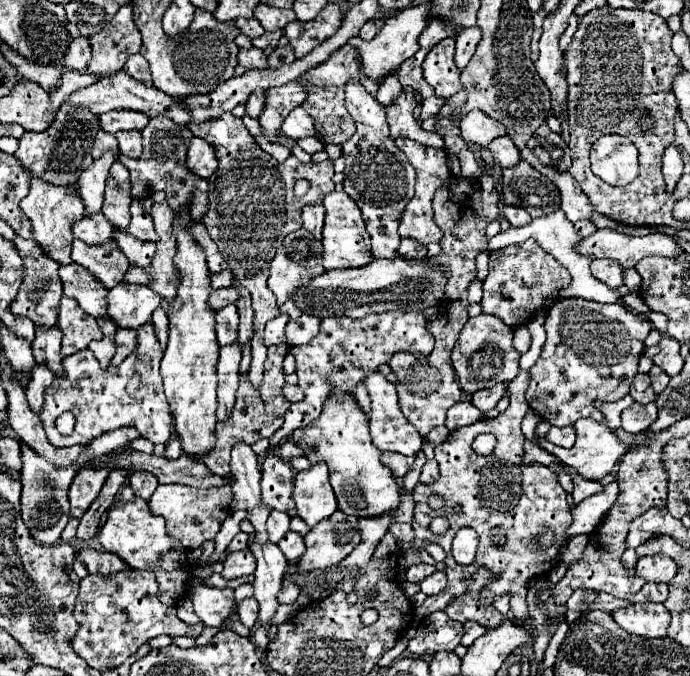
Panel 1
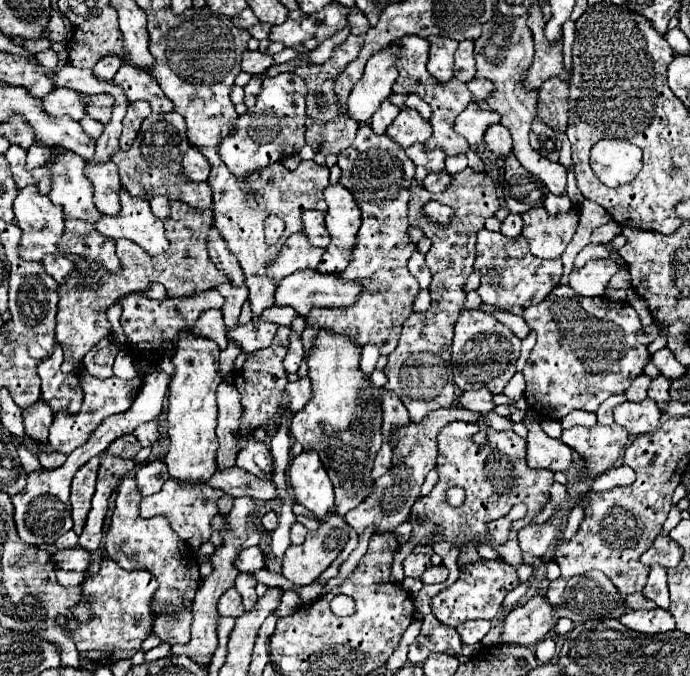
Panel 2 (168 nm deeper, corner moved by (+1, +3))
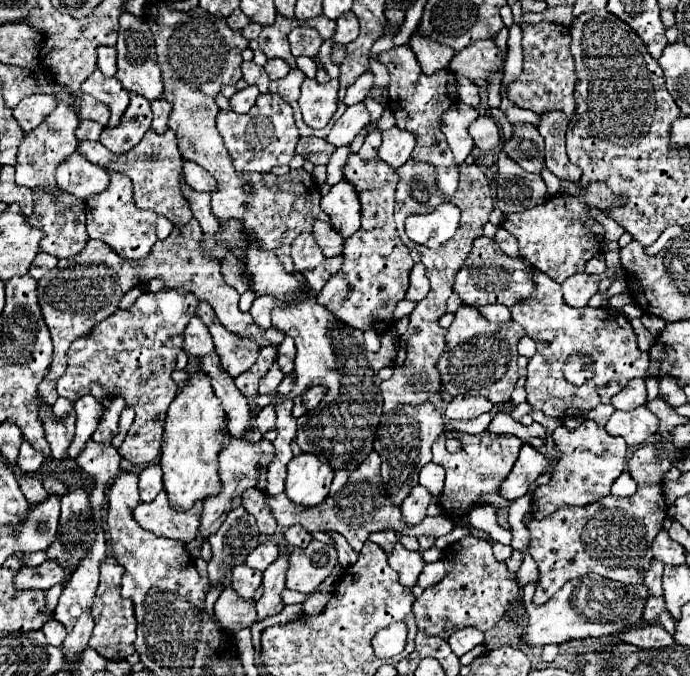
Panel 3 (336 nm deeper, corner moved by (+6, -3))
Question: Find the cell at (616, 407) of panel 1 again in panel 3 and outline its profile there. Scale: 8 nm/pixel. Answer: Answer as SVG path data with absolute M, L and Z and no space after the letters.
M597 405L589 415L585 415L587 419L593 419L593 421L597 421L597 425L605 425L607 423L607 419L611 417L611 413L613 413L615 409L611 407L611 405Z

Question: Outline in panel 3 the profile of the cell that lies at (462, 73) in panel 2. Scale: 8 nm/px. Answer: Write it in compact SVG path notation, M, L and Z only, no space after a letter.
M457 77L457 93L459 93L459 99L463 101L463 103L467 103L469 107L477 107L479 105L479 87L471 81L471 79L467 79L467 77Z

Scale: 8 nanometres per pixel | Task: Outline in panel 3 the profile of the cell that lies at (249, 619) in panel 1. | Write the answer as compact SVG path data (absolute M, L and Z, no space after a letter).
M235 565L231 575L231 587L237 591L239 597L245 599L253 599L255 589L261 585L261 571L251 569L247 565Z

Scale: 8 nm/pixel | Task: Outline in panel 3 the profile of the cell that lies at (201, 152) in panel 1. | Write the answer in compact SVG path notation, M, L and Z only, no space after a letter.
M185 161L183 163L183 177L185 177L185 183L189 183L189 187L195 189L195 191L211 193L211 191L217 189L215 179L203 167L199 167L197 163Z

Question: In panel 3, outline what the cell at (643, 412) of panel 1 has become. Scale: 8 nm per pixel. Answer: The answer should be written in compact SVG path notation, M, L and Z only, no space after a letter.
M641 405L633 411L615 411L609 417L605 429L611 435L625 437L627 445L637 447L657 433L657 417L645 405Z

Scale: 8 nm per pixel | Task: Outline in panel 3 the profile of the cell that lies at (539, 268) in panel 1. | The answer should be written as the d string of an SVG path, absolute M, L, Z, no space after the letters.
M481 235L475 239L465 265L455 275L453 291L463 299L465 305L477 307L477 305L501 303L505 307L513 307L515 303L527 299L533 293L535 289L533 275L535 275L535 269L527 265L521 257L505 255L493 239L487 239Z

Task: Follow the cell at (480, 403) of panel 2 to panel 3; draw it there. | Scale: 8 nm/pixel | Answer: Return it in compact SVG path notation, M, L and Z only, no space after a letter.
M457 395L445 409L445 417L449 419L473 419L481 413L487 413L493 405L485 397L463 397Z

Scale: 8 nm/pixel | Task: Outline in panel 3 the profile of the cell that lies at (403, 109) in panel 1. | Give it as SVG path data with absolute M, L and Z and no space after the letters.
M391 127L391 129L383 131L383 143L379 147L379 159L383 159L385 163L389 163L391 167L397 169L411 157L413 145L415 145L413 133L405 131L405 129Z

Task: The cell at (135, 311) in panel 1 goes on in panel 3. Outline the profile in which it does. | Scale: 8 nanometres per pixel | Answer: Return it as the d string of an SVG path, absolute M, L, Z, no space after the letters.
M161 289L157 293L143 293L131 309L127 311L117 311L105 321L101 321L89 337L77 339L67 353L67 371L65 375L57 381L57 393L59 397L65 397L69 401L77 401L79 397L89 393L91 381L99 381L109 395L125 395L125 401L135 409L135 421L119 447L119 455L133 465L145 465L151 463L159 455L159 445L161 445L161 435L163 435L163 425L165 425L165 413L171 401L175 399L179 387L171 379L171 373L175 369L175 357L183 349L183 331L185 325L191 321L191 317L197 313L197 297L185 289Z

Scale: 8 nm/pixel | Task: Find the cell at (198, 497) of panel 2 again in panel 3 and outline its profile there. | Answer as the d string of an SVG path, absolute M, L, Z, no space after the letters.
M161 491L157 499L139 503L137 511L133 511L133 517L137 515L137 523L159 537L189 543L195 539L201 527L201 509L203 501L197 501L189 511L175 511L167 501L167 493Z

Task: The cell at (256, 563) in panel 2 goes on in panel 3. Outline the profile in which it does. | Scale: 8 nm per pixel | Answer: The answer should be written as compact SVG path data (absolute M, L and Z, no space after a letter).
M267 541L267 543L261 543L257 549L253 549L247 557L247 565L257 569L257 571L265 571L275 559L279 557L279 551L277 551L277 545L273 541Z

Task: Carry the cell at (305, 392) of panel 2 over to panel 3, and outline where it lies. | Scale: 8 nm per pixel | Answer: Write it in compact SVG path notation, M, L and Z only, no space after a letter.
M309 387L307 391L301 393L301 399L303 399L303 405L305 409L313 409L319 405L319 401L323 399L325 395L325 389L323 387Z

